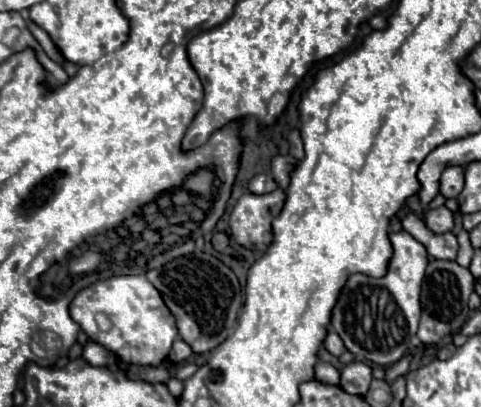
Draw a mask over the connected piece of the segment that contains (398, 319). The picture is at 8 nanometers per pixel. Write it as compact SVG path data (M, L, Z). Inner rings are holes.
M390 233L394 255L388 275L372 279L368 275L352 275L340 293L332 311L332 329L342 337L346 349L376 365L392 365L404 357L420 321L420 283L428 265L428 253L410 233Z

